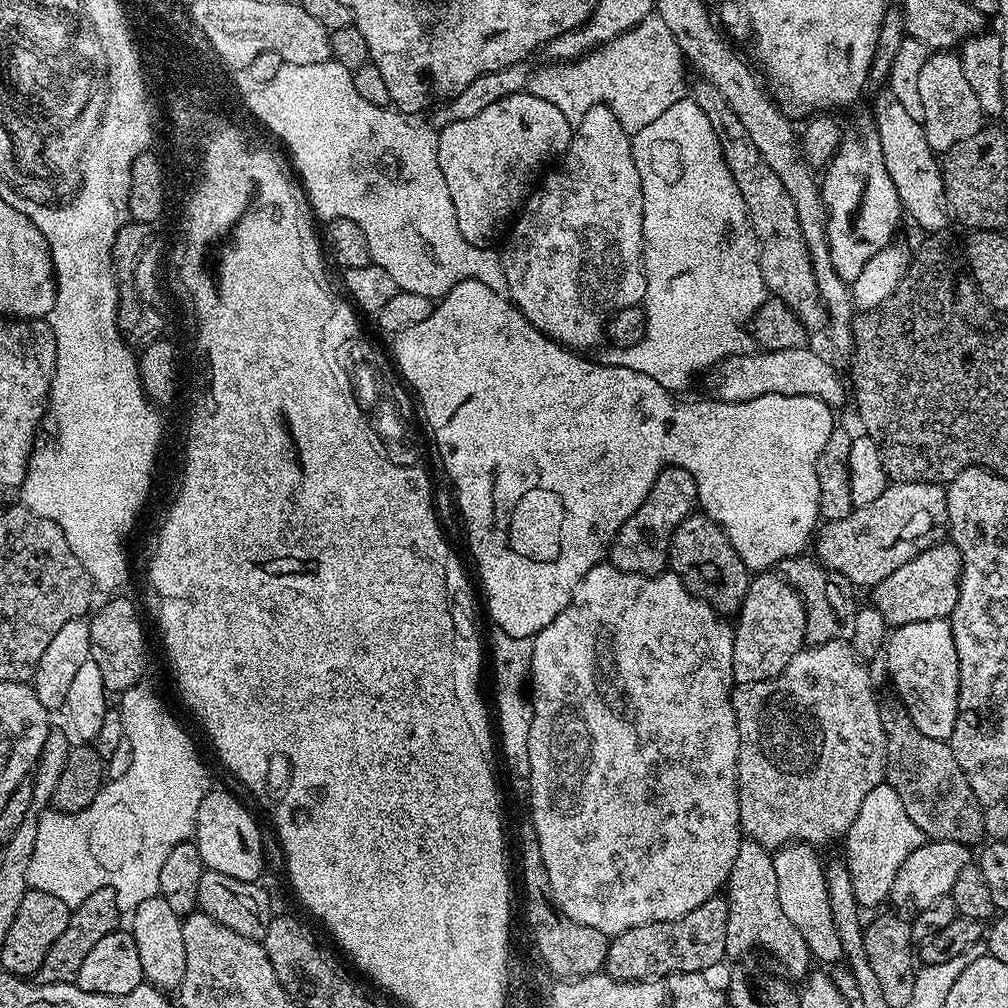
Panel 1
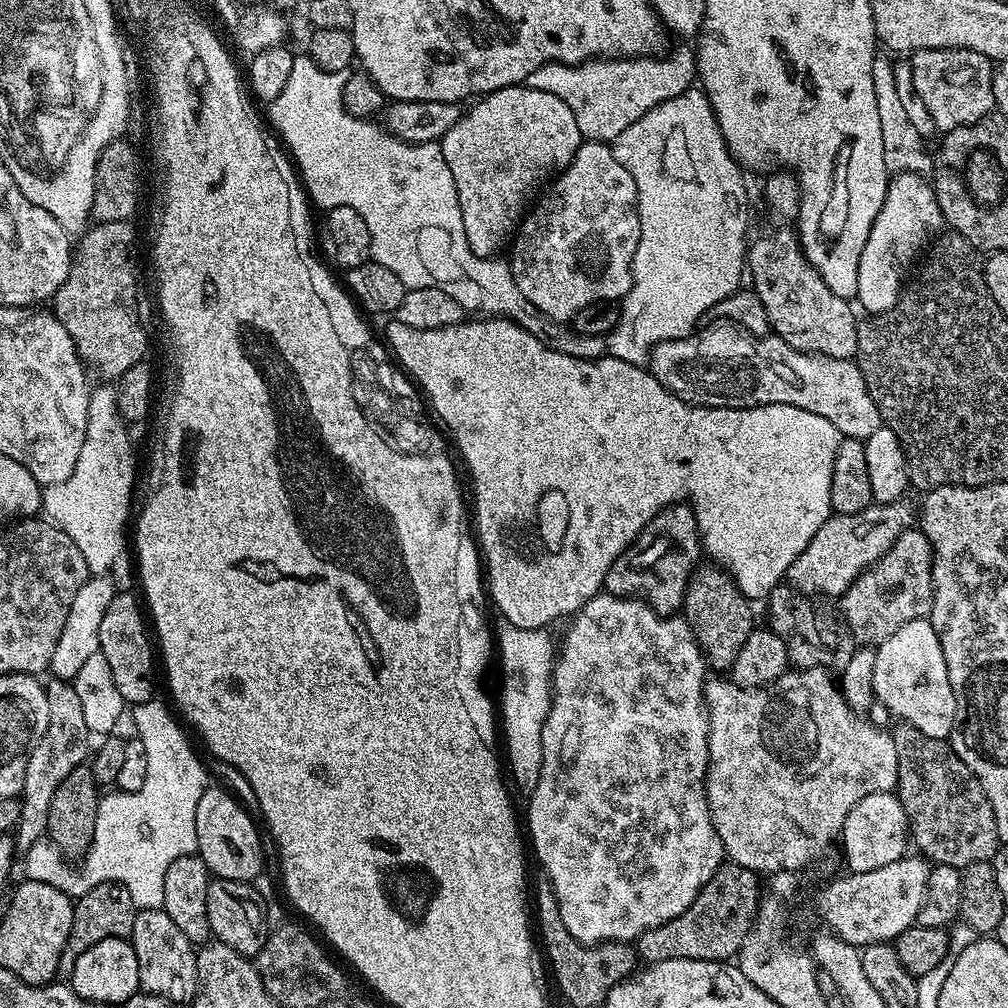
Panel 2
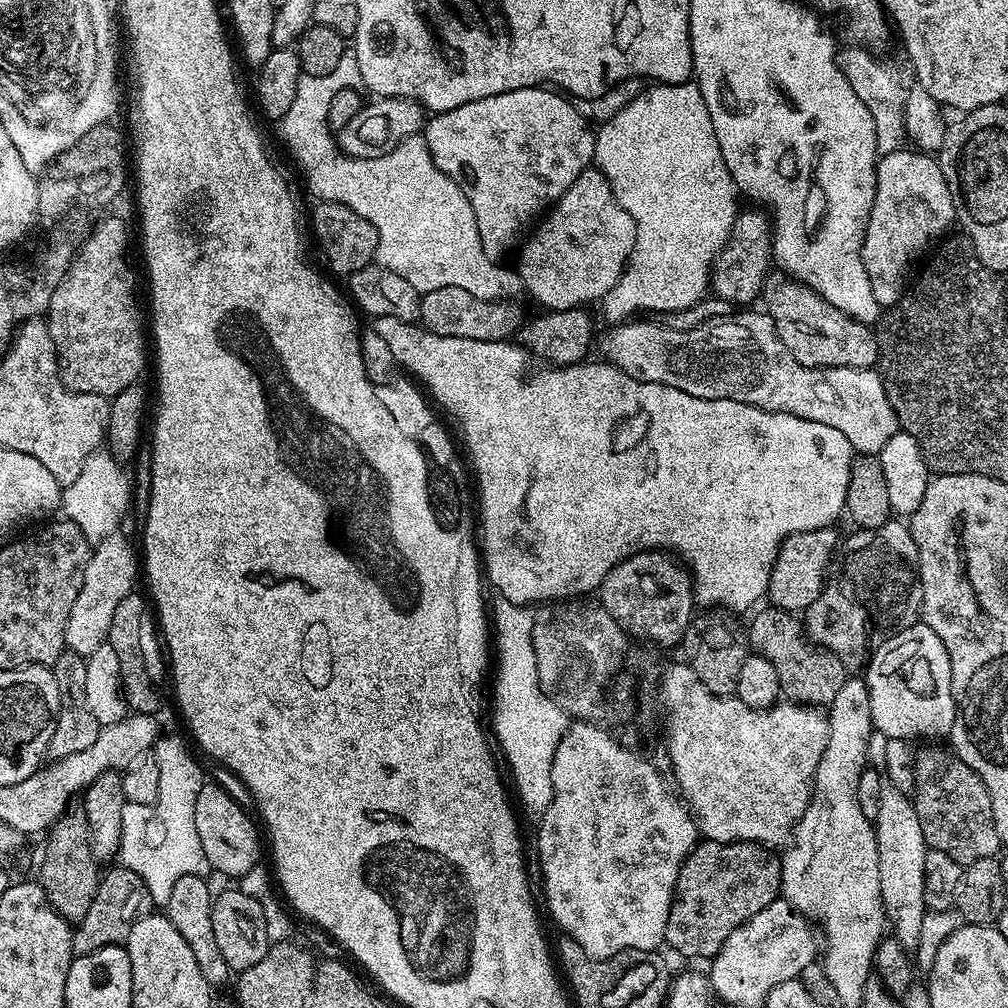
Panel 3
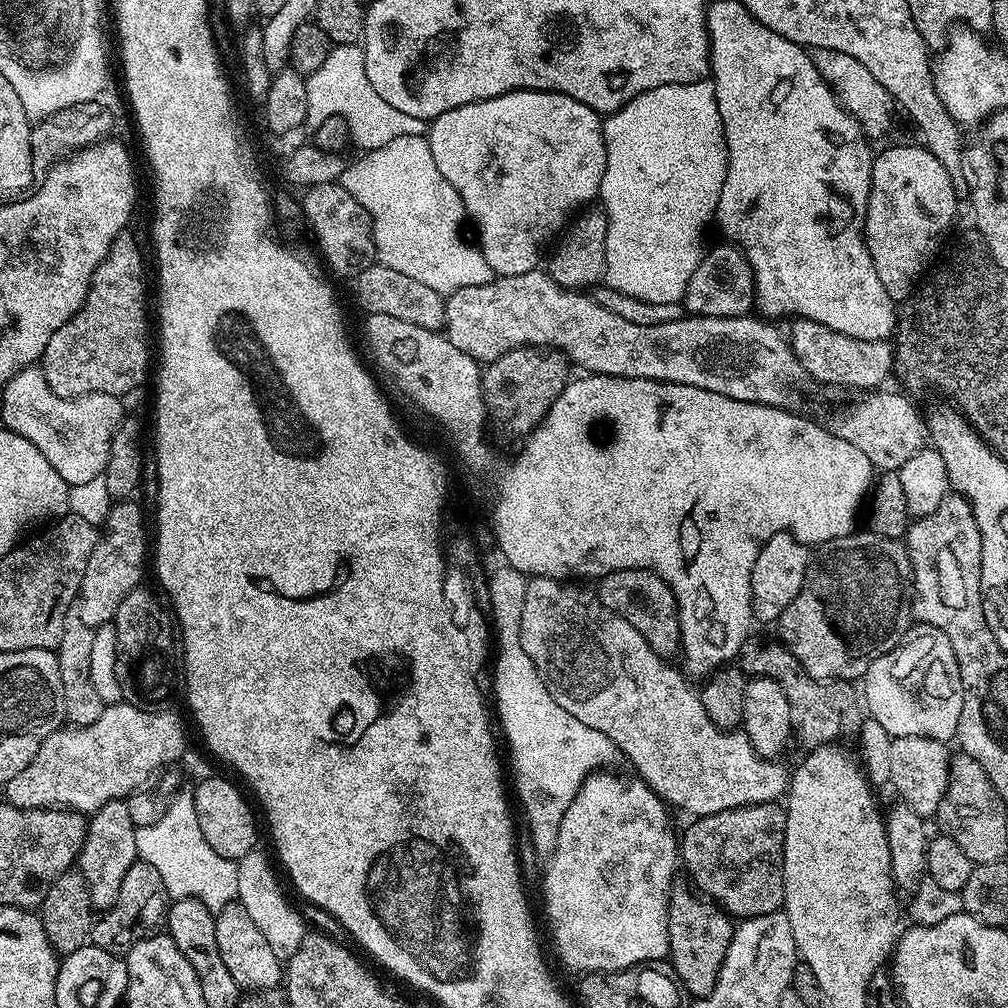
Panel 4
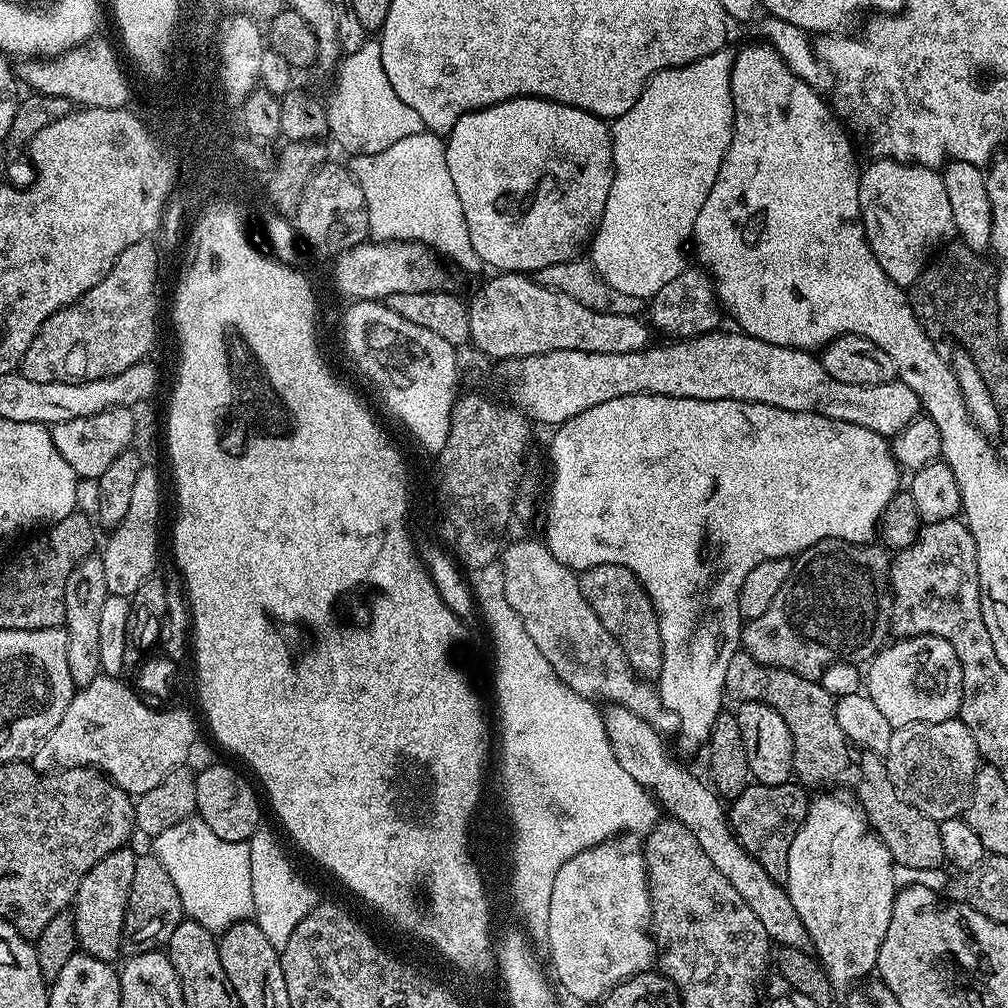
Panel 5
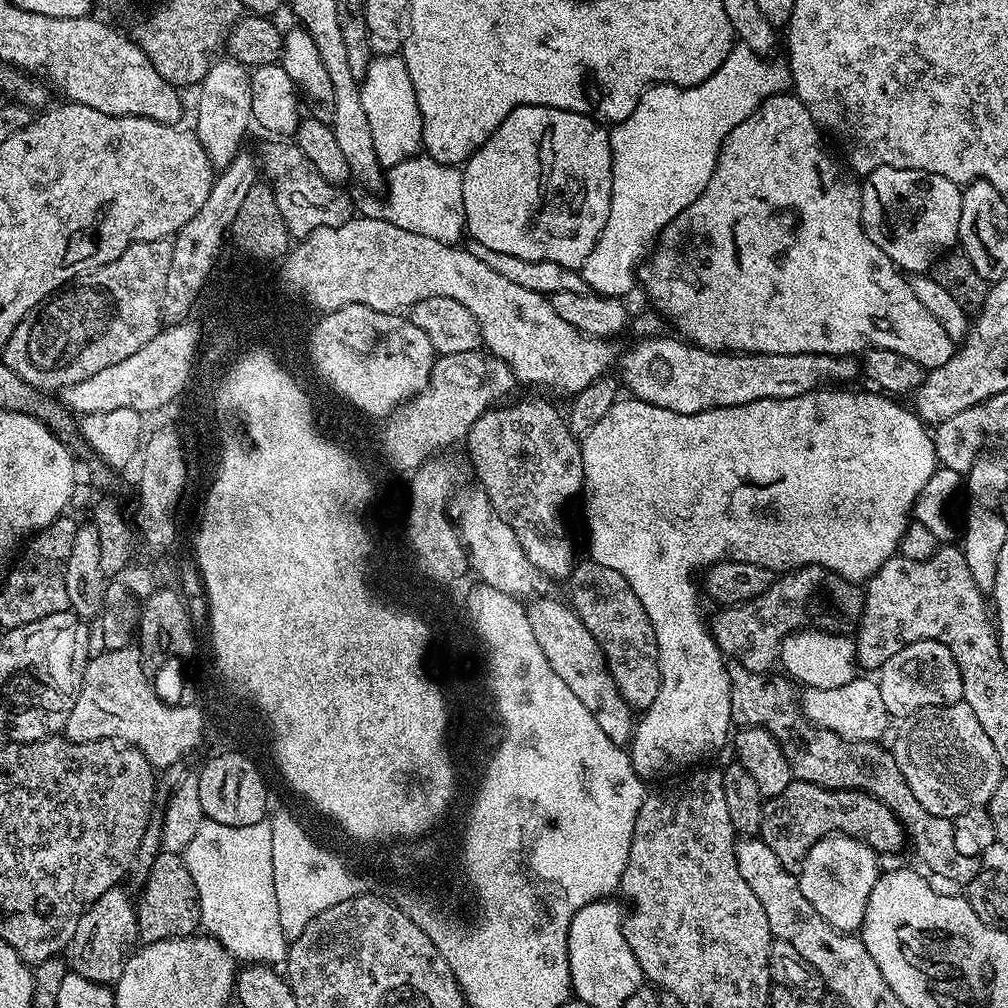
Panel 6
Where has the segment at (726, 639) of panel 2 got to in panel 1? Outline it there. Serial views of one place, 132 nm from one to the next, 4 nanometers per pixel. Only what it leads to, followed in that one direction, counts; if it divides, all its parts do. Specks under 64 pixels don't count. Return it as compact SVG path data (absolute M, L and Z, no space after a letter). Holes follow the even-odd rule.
M693 511L672 531L668 540L667 567L675 572L691 596L704 600L715 612L739 613L748 589L750 569L738 558L738 550L730 546L730 538L703 511Z

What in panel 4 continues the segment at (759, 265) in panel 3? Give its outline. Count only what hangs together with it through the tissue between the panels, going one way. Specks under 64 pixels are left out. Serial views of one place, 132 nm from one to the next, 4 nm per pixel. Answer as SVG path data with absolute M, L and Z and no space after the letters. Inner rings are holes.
M721 244L705 251L698 267L690 276L682 301L685 311L695 316L742 317L755 305L756 284L753 270L743 252L732 244Z

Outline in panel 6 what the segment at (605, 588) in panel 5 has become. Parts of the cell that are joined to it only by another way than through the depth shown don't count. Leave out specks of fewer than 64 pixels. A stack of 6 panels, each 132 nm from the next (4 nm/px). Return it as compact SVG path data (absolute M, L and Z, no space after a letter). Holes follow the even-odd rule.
M584 558L575 565L566 579L568 592L572 595L570 607L578 614L578 618L594 634L598 646L608 663L610 674L622 694L622 698L633 710L647 710L658 698L660 689L660 667L658 666L658 642L654 634L654 626L650 626L650 618L646 610L642 610L642 602L638 602L638 594L630 590L630 582L618 574L618 570L610 570L610 566L602 566L590 558Z

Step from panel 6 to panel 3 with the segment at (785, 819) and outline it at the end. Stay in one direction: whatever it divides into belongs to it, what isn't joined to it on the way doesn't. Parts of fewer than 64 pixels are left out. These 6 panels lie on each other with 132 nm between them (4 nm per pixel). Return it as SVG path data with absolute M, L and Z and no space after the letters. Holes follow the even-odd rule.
M701 839L684 860L676 879L675 899L666 922L664 944L684 956L717 956L730 934L758 910L766 910L781 895L781 861L746 840L721 844Z

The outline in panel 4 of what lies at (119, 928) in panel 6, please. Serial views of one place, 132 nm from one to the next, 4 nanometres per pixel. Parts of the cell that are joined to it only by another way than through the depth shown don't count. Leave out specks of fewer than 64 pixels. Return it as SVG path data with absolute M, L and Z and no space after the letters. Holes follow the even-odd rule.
M124 800L106 802L88 820L88 833L84 835L84 844L80 848L78 870L86 878L90 890L90 902L93 909L107 910L118 898L118 889L126 870L136 863L136 824L130 818L130 810Z

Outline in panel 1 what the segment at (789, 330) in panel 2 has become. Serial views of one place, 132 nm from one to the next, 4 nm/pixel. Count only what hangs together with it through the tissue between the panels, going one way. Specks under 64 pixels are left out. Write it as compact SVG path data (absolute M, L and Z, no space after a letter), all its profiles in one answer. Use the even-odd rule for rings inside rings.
M700 82L696 89L691 89L690 96L702 108L702 114L710 118L710 126L714 126L714 134L718 134L718 142L722 146L722 158L726 158L726 166L730 166L738 194L742 194L746 202L748 221L756 235L760 253L762 278L769 293L785 303L808 330L812 330L815 324L823 325L826 313L814 282L814 270L802 238L802 228L798 226L798 210L794 210L794 202L790 202L790 194L786 194L782 178L766 166L766 158L762 158L762 154L758 154L758 146L750 142L750 130L738 122L738 114L730 110L714 86Z

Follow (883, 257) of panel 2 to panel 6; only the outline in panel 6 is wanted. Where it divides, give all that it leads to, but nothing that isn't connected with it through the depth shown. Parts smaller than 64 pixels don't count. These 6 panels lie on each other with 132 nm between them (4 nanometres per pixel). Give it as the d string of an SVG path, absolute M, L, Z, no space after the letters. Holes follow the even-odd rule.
M882 166L863 177L860 217L870 242L892 264L905 274L924 274L941 256L957 247L962 188L950 182L950 178L942 178L942 174Z

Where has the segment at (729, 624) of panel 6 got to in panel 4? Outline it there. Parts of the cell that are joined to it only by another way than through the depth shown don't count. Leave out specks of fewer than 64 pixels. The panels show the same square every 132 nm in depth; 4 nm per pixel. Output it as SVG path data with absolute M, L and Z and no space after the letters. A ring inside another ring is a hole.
M853 530L846 536L839 536L833 540L827 540L826 543L819 545L811 553L808 569L806 570L806 578L802 582L802 590L798 590L794 600L786 606L786 610L782 610L778 621L780 633L779 639L794 654L794 658L798 658L801 668L806 670L806 674L810 674L819 680L846 680L856 682L863 678L874 661L882 658L882 654L886 654L892 648L896 647L901 640L909 635L910 625L913 623L912 615L912 563L910 562L910 554L908 553L908 545L903 539L895 540L894 538L886 538L879 536L867 530Z

